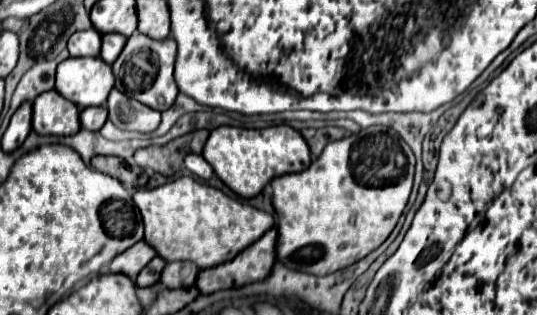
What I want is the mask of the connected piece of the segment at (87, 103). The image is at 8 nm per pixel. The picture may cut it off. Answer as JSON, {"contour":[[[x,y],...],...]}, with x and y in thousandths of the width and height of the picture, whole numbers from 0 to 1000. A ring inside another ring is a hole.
{"contour":[[[127,181],[108,206],[104,283],[149,346],[194,333],[209,276],[209,219],[186,181]]]}

